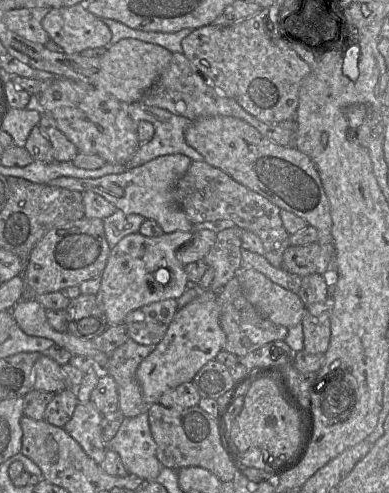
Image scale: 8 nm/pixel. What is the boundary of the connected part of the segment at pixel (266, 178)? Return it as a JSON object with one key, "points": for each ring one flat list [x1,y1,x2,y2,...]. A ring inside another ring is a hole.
{"points":[[228,116,200,118,190,123,184,133,186,143,204,157,204,161,228,174,236,182,253,190,267,200,304,219,318,231,318,243,329,254,329,268,334,266,335,248,332,237,330,203,312,159,295,146,282,146,268,139,247,122]]}

